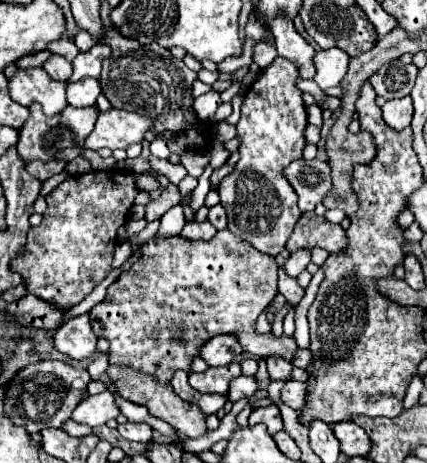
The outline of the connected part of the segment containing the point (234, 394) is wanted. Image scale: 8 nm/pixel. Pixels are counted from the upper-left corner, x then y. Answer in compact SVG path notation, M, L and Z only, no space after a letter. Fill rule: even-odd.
M242 375L242 377L238 377L238 379L234 379L234 383L230 383L230 391L228 391L228 399L234 403L234 401L238 401L238 399L250 399L250 397L254 397L254 393L258 391L258 381L256 381L256 377L246 377L246 375Z

